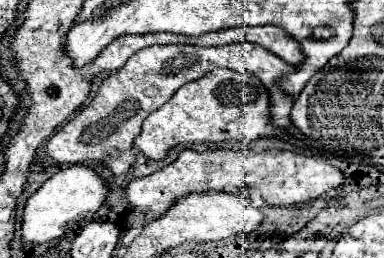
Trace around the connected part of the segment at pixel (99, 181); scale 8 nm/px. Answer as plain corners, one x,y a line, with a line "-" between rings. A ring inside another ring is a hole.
74,164
70,168
56,172
26,202
24,222
22,222
24,242
48,242
48,240
64,236
66,228
70,232
82,220
90,218
96,210
100,210
108,192
110,192
108,182
96,170
92,170
86,164

